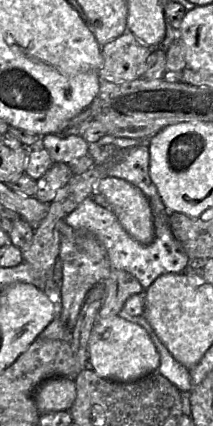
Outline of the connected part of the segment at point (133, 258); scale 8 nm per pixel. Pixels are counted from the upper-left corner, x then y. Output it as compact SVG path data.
M88 197L80 203L78 207L66 217L65 222L75 230L86 231L93 234L106 249L110 261L110 267L112 269L118 269L132 274L140 282L144 290L149 288L150 285L163 274L183 273L190 261L190 258L183 249L182 245L174 237L166 218L161 218L160 216L156 217L156 220L154 220L155 238L152 243L148 245L138 242L131 235L129 235L122 227L112 209L104 208L98 205L94 202L93 197Z

